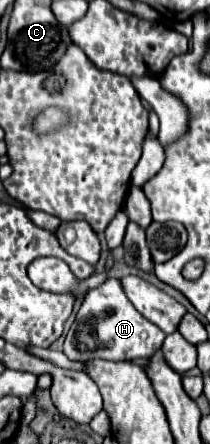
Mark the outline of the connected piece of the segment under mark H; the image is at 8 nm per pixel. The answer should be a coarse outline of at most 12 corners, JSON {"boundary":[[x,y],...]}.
{"boundary":[[119,278],[89,290],[67,332],[71,360],[151,358],[165,334]]}

